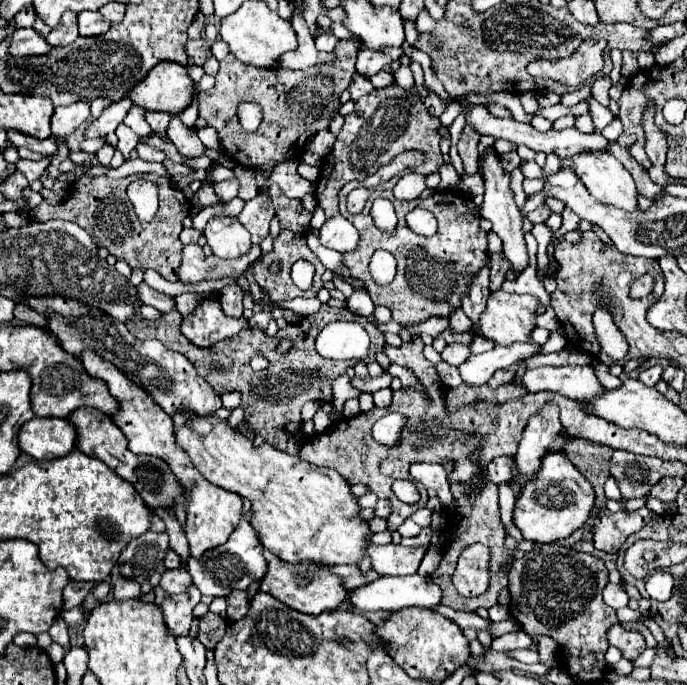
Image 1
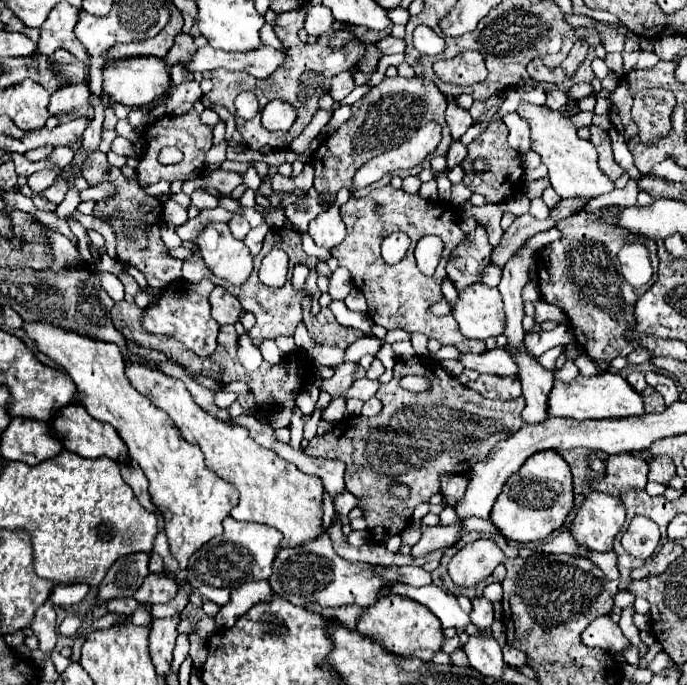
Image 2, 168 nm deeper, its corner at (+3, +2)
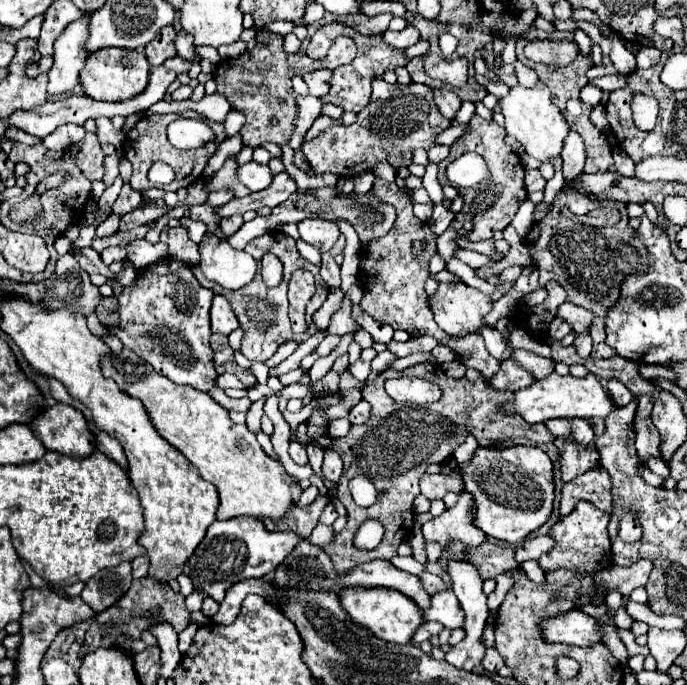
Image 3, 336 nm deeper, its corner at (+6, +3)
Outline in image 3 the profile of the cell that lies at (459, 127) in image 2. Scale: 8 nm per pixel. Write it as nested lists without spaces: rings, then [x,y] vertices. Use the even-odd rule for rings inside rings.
[[[434,88],[432,94],[434,94],[434,102],[436,102],[438,110],[442,112],[442,116],[452,120],[456,116],[458,108],[460,108],[460,98],[452,90],[448,90],[448,88],[440,88],[440,90]]]

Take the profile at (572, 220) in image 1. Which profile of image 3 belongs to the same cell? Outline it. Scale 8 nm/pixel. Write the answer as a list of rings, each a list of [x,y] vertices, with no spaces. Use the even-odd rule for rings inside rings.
[[[526,170],[526,190],[528,192],[536,192],[536,190],[544,190],[546,180],[542,178],[542,174],[538,170]]]

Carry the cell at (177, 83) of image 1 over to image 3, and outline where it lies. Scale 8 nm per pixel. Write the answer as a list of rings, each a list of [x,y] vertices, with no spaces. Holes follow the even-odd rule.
[[[108,48],[108,50],[96,50],[96,54],[90,54],[86,58],[84,68],[80,70],[80,84],[84,96],[102,102],[120,102],[140,94],[148,84],[148,74],[150,74],[150,64],[142,52]]]

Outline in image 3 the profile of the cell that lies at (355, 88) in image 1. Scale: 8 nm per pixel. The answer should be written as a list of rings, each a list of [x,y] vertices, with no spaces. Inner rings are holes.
[[[316,70],[312,74],[306,74],[304,82],[308,84],[310,96],[320,98],[320,96],[328,94],[328,90],[330,90],[330,76],[332,76],[330,70]]]

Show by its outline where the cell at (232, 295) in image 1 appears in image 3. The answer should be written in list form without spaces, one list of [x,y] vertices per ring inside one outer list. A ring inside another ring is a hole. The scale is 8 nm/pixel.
[[[214,296],[212,308],[210,308],[210,318],[212,318],[212,332],[224,334],[224,336],[228,336],[232,330],[236,330],[240,326],[238,318],[234,316],[234,312],[224,296]]]

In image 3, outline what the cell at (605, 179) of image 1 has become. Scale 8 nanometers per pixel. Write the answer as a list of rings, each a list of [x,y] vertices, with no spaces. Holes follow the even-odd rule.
[[[538,82],[534,88],[526,88],[522,84],[510,86],[510,92],[498,100],[500,114],[504,116],[506,134],[514,136],[526,150],[526,154],[538,158],[540,162],[550,162],[554,156],[562,152],[562,142],[568,134],[568,122],[560,114],[560,110],[550,100],[550,90],[546,84]]]

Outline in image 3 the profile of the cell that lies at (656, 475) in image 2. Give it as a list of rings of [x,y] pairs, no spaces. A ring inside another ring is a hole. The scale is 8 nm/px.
[[[648,394],[638,396],[638,410],[636,410],[636,418],[634,418],[634,430],[636,430],[636,450],[638,456],[642,460],[648,460],[650,456],[660,456],[658,454],[658,442],[660,442],[660,434],[656,430],[656,426],[650,420],[650,412],[652,412],[652,398]]]

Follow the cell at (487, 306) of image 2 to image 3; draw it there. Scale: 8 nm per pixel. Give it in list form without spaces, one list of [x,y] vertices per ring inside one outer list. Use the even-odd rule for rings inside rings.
[[[462,282],[438,284],[436,294],[428,296],[428,302],[436,324],[450,336],[460,334],[462,330],[480,332],[484,326],[482,318],[492,310],[488,294]]]

